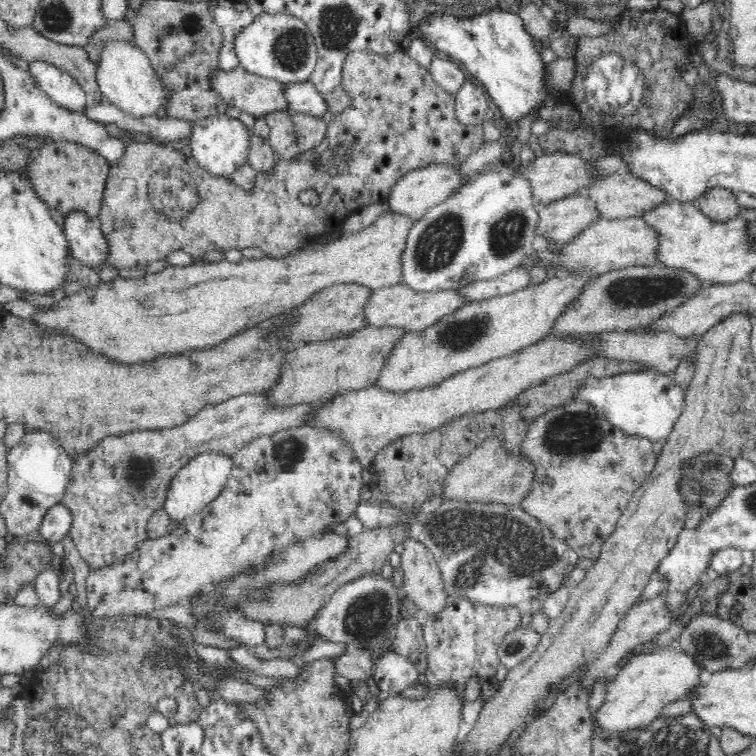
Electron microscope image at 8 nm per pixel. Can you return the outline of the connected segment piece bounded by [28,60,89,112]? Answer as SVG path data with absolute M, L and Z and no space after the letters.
M28 62L30 74L39 90L42 90L58 106L80 112L89 101L82 88L70 73L56 68L50 62Z

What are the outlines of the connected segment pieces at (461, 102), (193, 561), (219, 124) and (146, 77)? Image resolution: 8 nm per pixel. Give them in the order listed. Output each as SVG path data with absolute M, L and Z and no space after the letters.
M466 80L455 94L455 114L462 123L476 123L489 114L485 88L476 80Z
M304 424L255 438L232 456L230 478L208 506L182 521L170 535L141 543L124 561L91 568L85 586L87 613L92 617L115 617L128 613L139 616L180 604L182 600L205 592L218 581L230 578L252 564L262 566L264 558L270 556L276 547L283 550L298 538L328 532L328 524L332 520L342 522L353 516L364 484L363 468L352 445L346 443L344 435L336 429Z
M225 114L202 117L192 121L190 138L183 147L199 167L204 167L214 175L230 179L238 168L247 163L248 137L249 130L238 119L227 117Z
M119 41L109 43L104 46L98 62L97 82L105 101L133 117L148 116L154 114L155 110L166 109L169 91L156 75L150 60L135 44Z

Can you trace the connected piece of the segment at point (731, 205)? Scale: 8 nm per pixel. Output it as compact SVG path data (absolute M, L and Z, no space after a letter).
M720 185L709 188L696 199L698 208L715 221L725 221L743 212L737 203L737 196Z

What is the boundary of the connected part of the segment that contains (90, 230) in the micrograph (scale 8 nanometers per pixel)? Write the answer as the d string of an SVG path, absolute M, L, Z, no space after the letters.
M72 211L65 214L64 230L67 248L74 259L85 262L86 267L96 268L106 263L108 245L99 229L97 220L85 212Z

